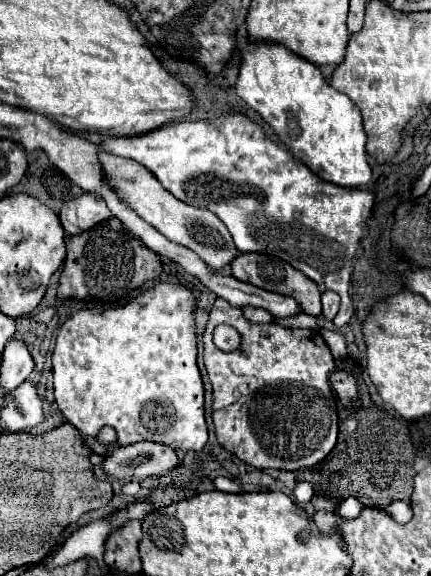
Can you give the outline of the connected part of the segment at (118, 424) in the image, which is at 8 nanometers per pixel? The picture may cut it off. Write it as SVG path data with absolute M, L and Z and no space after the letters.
M157 283L123 307L103 313L73 313L59 327L53 353L55 401L63 417L87 437L95 437L103 425L111 425L117 431L119 445L155 441L171 449L201 451L207 443L207 423L203 413L203 381L197 367L193 311L195 299L189 289L173 283Z

